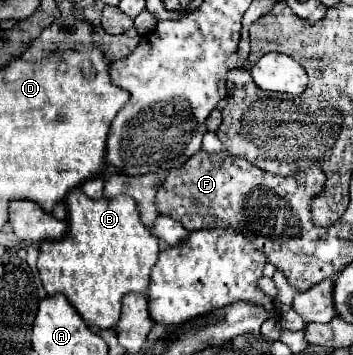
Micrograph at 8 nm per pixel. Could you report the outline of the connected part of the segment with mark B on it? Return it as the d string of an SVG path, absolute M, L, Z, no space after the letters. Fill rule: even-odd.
M76 187L66 195L66 209L68 209L66 235L58 241L46 239L40 243L38 273L42 285L48 295L64 293L86 323L96 325L100 329L114 329L116 321L120 319L122 297L128 291L138 291L138 293L148 291L150 269L156 263L160 253L158 239L140 221L140 211L136 207L136 201L126 195L118 195L114 199L106 199L106 197L90 199L80 187Z

